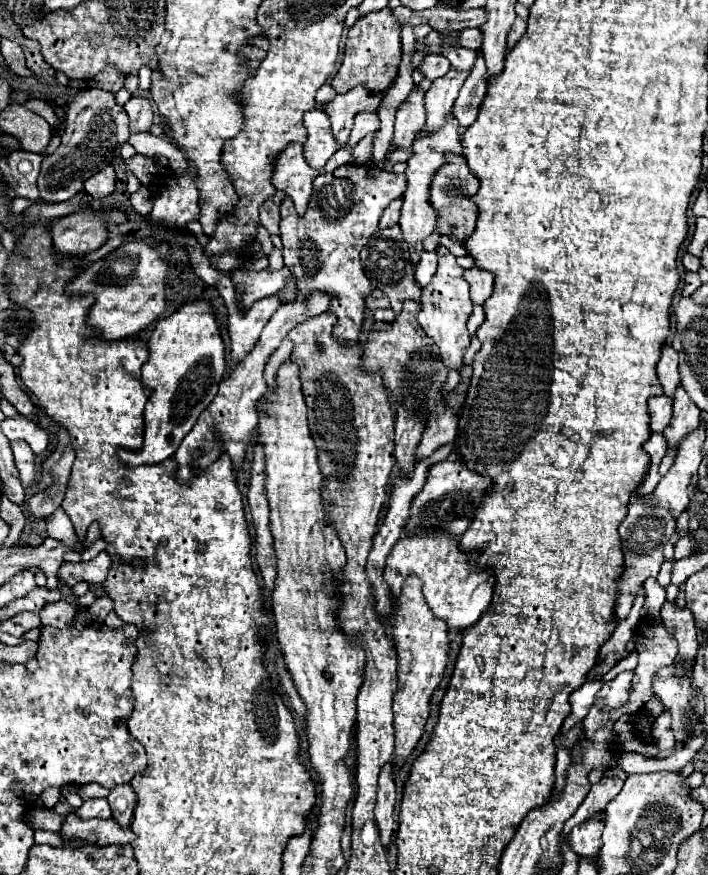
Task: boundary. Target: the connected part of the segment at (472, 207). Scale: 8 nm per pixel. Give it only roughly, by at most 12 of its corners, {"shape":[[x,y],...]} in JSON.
{"shape":[[453,159],[433,179],[439,237],[465,241],[475,231],[479,183],[465,159]]}

